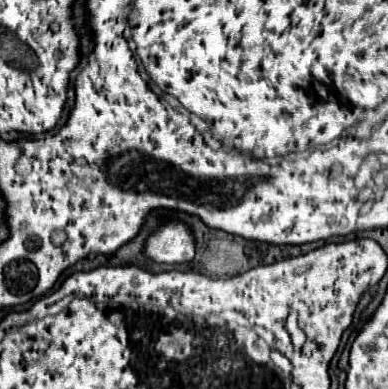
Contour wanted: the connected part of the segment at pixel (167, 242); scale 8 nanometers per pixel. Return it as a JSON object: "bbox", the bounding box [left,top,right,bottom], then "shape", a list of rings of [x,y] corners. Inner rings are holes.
{"bbox":[144,222,194,264],"shape":[[[168,222],[158,228],[146,242],[144,254],[154,262],[182,264],[194,258],[194,238],[192,232],[182,222]]]}

